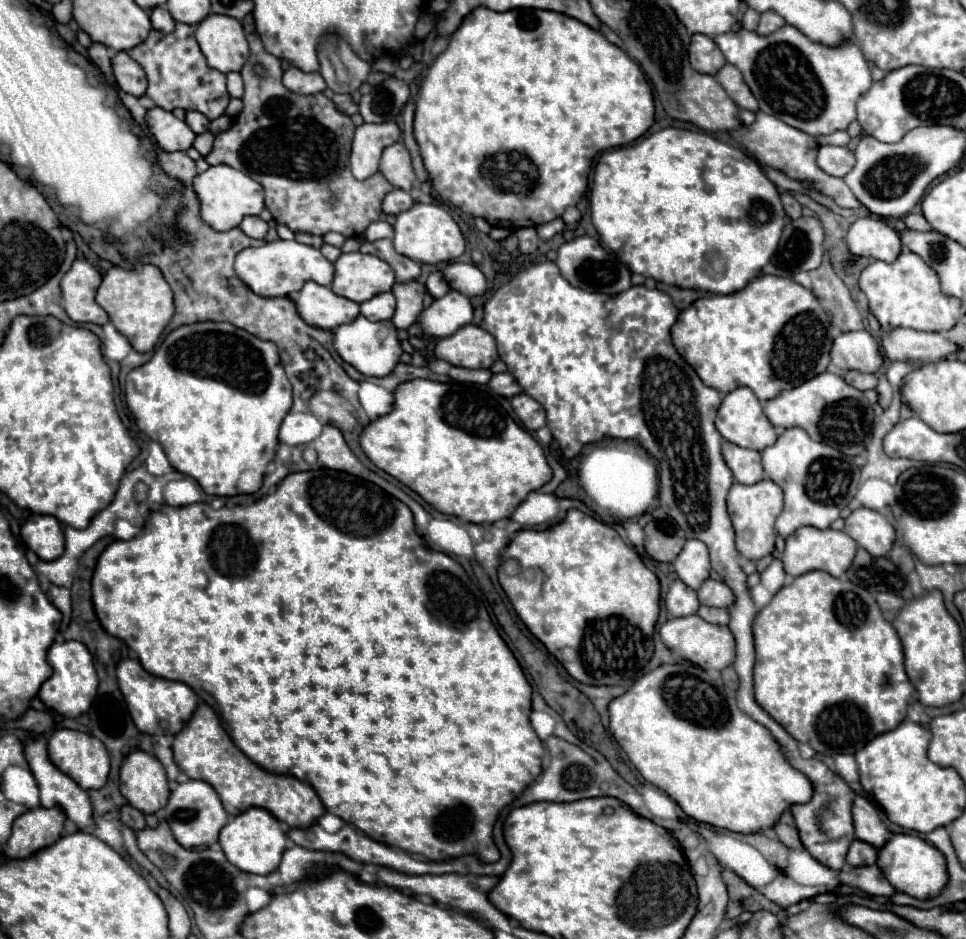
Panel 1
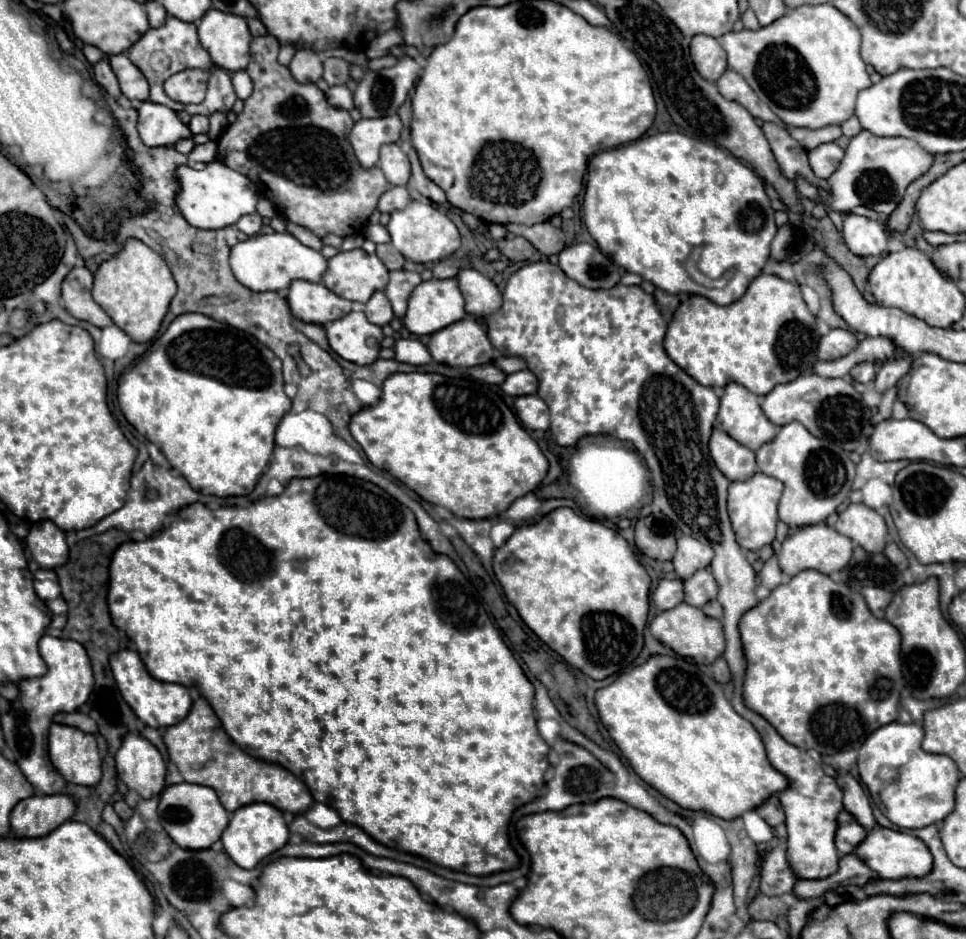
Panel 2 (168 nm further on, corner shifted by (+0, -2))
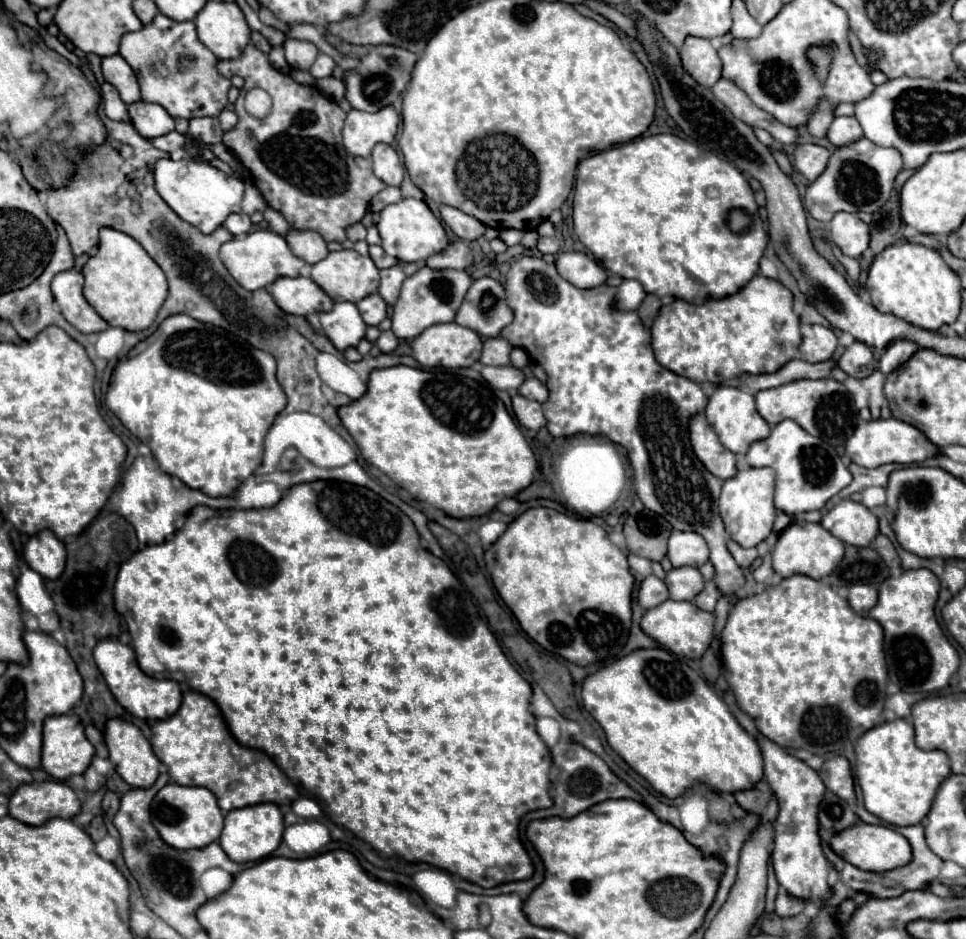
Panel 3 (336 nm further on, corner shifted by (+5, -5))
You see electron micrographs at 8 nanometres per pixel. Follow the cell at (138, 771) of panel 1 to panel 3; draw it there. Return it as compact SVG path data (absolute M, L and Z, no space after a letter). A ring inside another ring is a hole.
M108 719L104 729L110 761L130 787L154 785L160 761L142 731L124 719Z

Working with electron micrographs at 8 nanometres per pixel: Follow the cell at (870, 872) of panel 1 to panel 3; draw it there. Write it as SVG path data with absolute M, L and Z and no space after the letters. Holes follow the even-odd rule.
M780 893L778 899L776 899L776 915L778 917L794 917L798 913L802 913L806 907L806 901L800 901L800 899L794 899L790 897L788 893Z

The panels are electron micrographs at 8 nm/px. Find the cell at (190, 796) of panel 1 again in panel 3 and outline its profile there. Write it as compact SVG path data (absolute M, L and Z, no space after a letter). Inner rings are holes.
M168 783L156 793L152 801L152 825L170 847L198 849L218 841L224 827L224 815L214 793L210 793L206 787L182 787L178 783Z

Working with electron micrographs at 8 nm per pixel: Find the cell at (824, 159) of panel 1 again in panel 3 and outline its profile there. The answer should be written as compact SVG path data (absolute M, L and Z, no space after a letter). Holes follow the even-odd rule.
M812 143L796 145L796 149L792 153L792 165L808 181L814 181L814 177L818 177L818 173L822 173L822 169L826 169L828 157L830 157L830 151L826 147L812 145Z

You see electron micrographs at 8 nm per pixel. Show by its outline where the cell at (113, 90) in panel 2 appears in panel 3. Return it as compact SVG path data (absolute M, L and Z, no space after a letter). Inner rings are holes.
M104 83L102 85L102 99L104 99L104 113L108 119L114 119L114 121L130 121L128 119L128 111L126 111L126 103L120 99L118 91L110 85L110 83Z

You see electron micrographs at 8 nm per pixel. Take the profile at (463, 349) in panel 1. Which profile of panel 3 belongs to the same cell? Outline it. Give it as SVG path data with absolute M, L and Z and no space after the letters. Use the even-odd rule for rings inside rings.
M458 323L432 325L412 339L412 357L422 367L472 367L480 353L480 335Z

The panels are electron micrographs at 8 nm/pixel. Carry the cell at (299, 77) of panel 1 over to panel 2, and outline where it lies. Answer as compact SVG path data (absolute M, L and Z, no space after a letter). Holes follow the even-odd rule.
M297 50L291 64L289 64L291 76L301 82L317 82L323 76L323 64L319 60L319 54L311 52L311 50Z

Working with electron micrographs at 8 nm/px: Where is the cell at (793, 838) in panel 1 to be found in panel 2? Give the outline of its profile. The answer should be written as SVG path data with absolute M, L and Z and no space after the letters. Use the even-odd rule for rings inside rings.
M771 796L761 808L757 808L757 814L759 814L771 828L777 828L777 824L783 824L783 822L785 822L785 814L783 814L783 808L779 806L779 798L777 798L777 796Z

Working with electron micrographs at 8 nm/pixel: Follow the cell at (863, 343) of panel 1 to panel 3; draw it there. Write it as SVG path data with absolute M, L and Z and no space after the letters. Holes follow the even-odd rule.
M812 325L812 335L802 337L798 359L804 359L808 363L828 361L834 349L836 349L836 335L832 333L832 329L822 325Z

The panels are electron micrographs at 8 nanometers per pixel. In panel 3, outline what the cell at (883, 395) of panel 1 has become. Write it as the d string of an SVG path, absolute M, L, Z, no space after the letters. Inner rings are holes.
M898 339L892 345L888 345L886 353L880 359L882 373L892 373L898 365L902 365L902 361L908 361L914 355L914 351L918 351L918 345L908 339Z

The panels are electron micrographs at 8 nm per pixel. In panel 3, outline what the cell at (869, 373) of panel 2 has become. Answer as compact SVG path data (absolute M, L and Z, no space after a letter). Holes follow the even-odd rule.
M854 341L852 345L846 347L842 357L838 359L838 367L856 379L868 377L874 371L872 349L862 341Z

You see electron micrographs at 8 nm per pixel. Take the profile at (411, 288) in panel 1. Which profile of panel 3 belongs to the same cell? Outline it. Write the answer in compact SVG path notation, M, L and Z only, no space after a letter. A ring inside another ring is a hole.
M388 267L388 269L380 271L378 293L388 305L394 305L394 301L398 299L398 289L402 287L404 279L406 279L406 275L400 267Z

